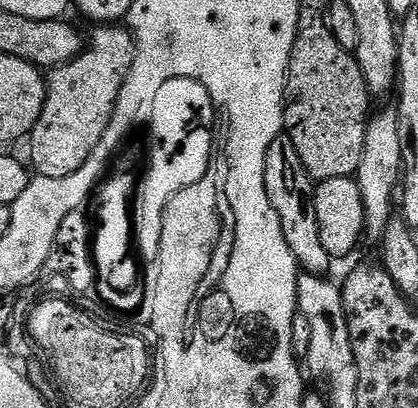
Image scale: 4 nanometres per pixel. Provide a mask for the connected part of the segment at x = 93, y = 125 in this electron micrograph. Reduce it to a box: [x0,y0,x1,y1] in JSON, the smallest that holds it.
[29,24,135,179]

